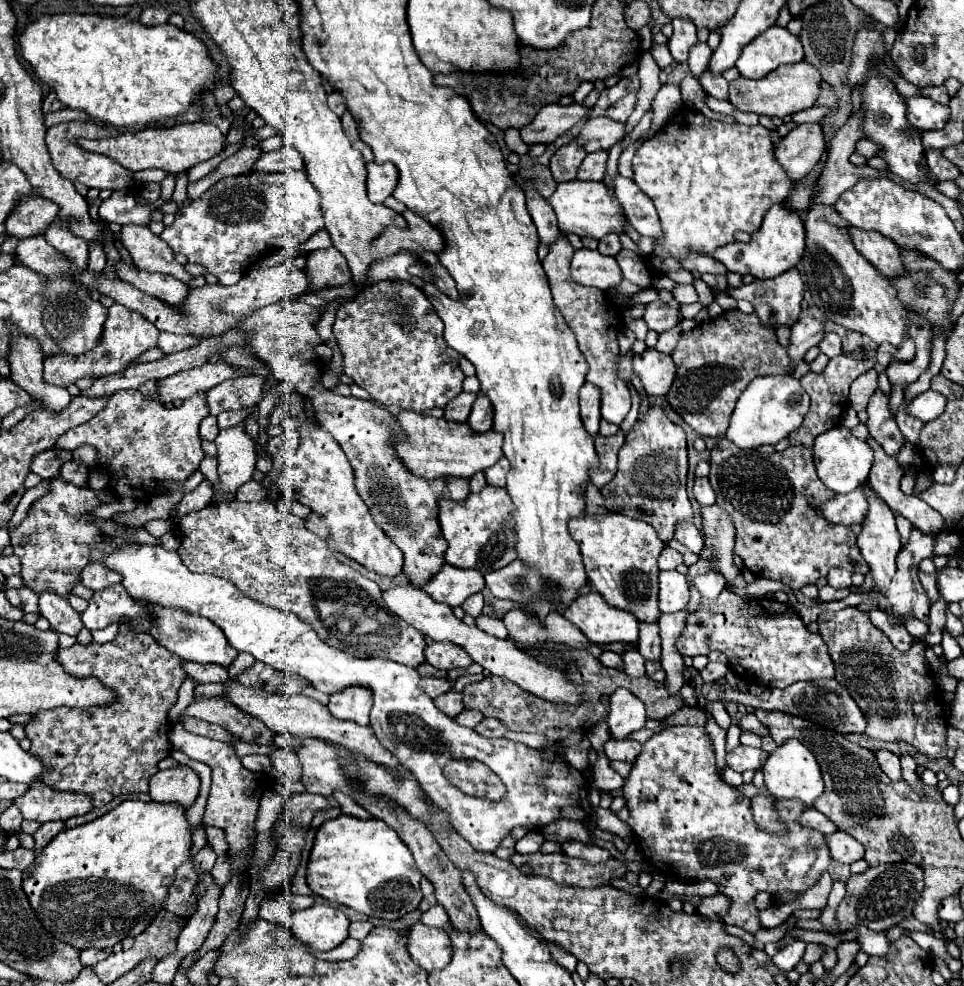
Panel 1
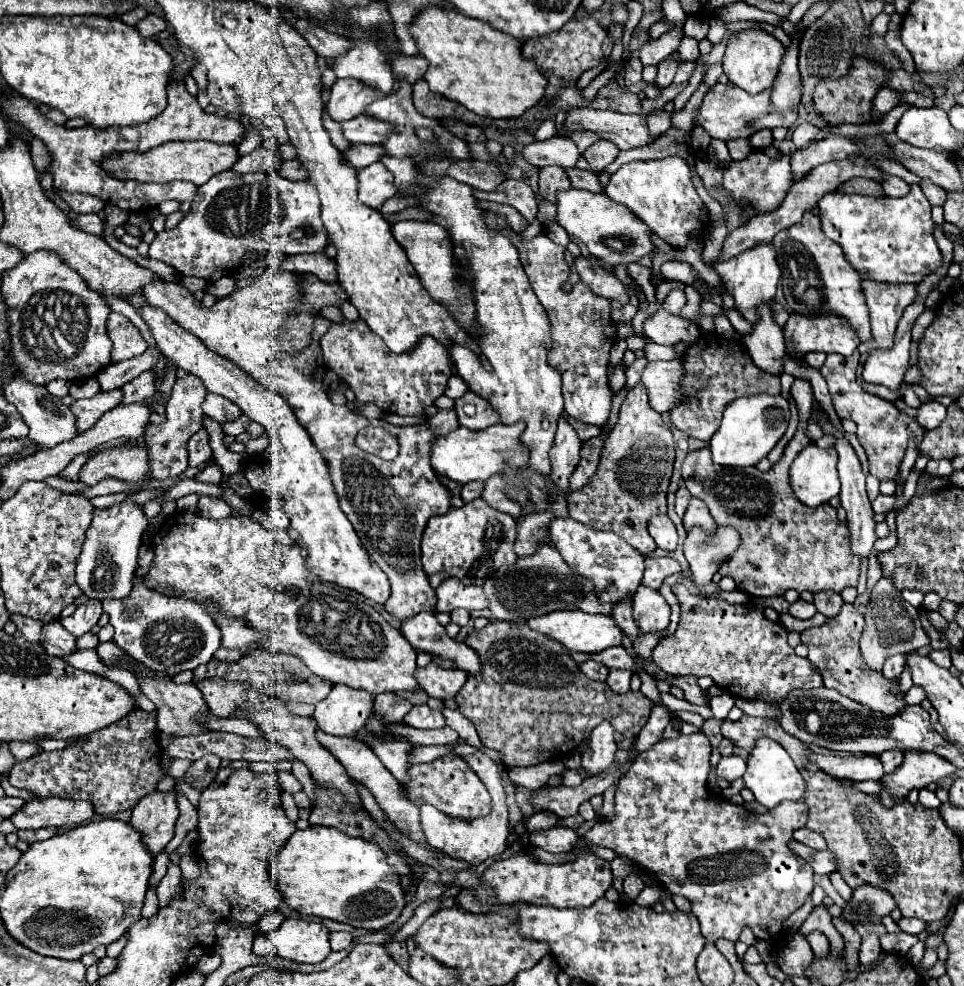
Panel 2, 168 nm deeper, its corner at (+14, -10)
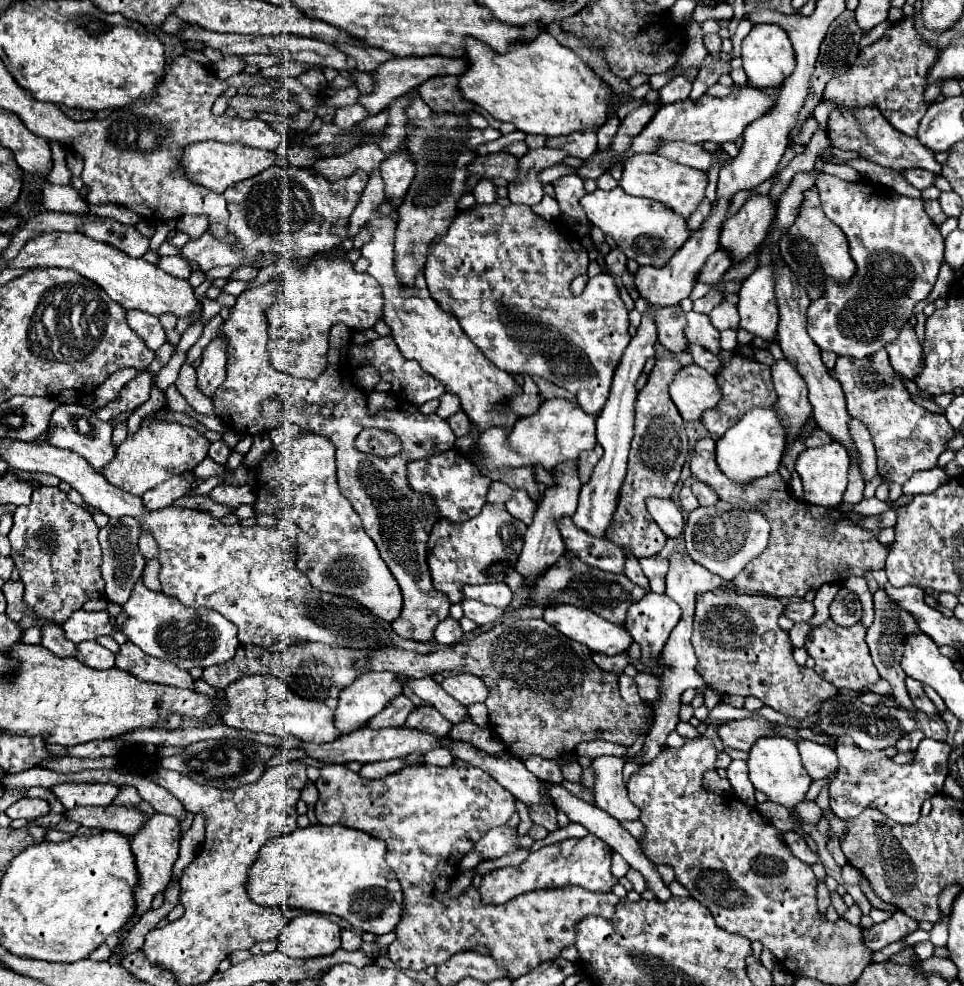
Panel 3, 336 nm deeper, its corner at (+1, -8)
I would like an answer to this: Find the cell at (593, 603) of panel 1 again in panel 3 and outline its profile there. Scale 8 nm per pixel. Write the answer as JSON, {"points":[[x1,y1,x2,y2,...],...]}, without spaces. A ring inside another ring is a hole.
{"points":[[553,605,545,609,543,619,565,637,587,645,593,653,617,655,629,649,631,635,625,627,615,625,589,609,575,605]]}

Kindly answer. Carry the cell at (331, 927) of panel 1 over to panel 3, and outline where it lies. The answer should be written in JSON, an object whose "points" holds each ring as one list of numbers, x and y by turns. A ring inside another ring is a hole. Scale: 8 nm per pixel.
{"points":[[299,915,279,935,279,949,295,959,317,959,341,947,341,929,323,915]]}

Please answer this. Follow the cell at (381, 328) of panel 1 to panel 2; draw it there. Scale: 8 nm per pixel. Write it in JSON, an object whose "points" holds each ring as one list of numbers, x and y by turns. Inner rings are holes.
{"points":[[358,319,356,323,332,323,320,345,326,365,336,375,340,375,340,379,348,383,348,387,356,393,354,403,358,407,374,403,384,413,422,417,424,409,432,407,432,401,444,393,446,383,452,375,452,359,436,339,422,337,414,351,394,355,382,343,382,339,378,339,378,335,374,335,374,331,370,331,366,323,362,323,362,319]]}

